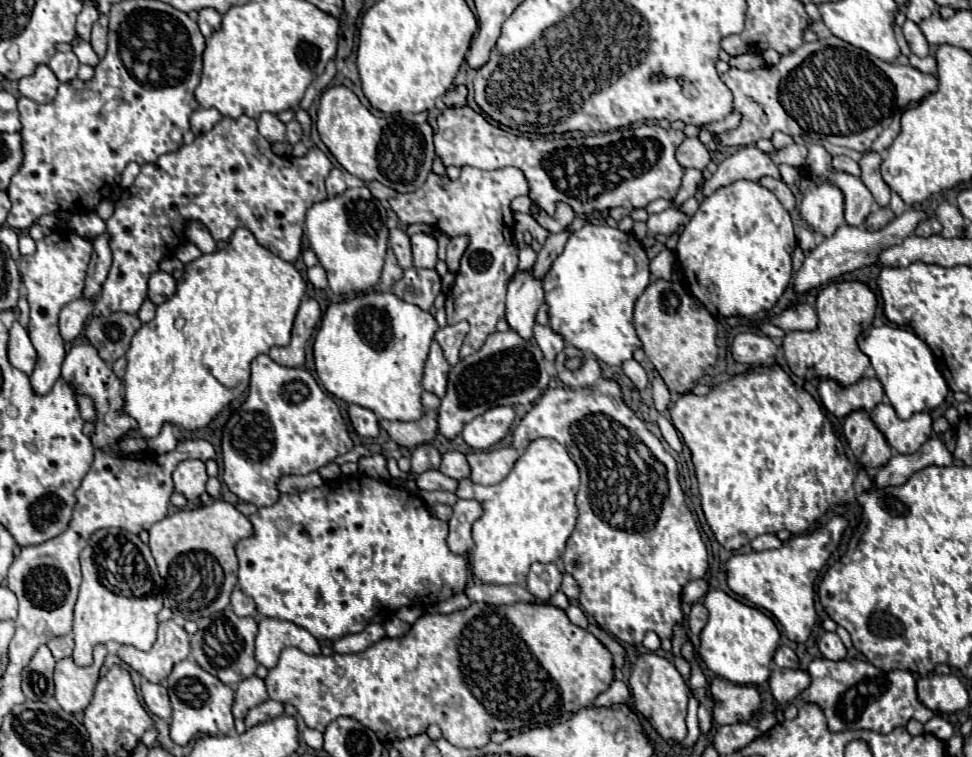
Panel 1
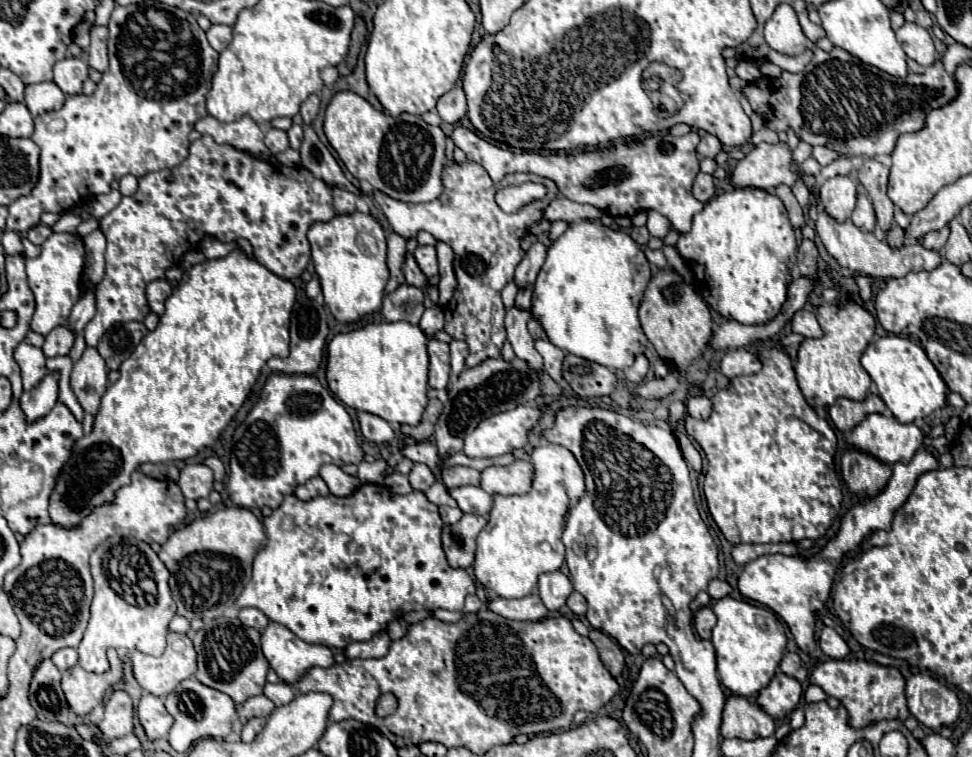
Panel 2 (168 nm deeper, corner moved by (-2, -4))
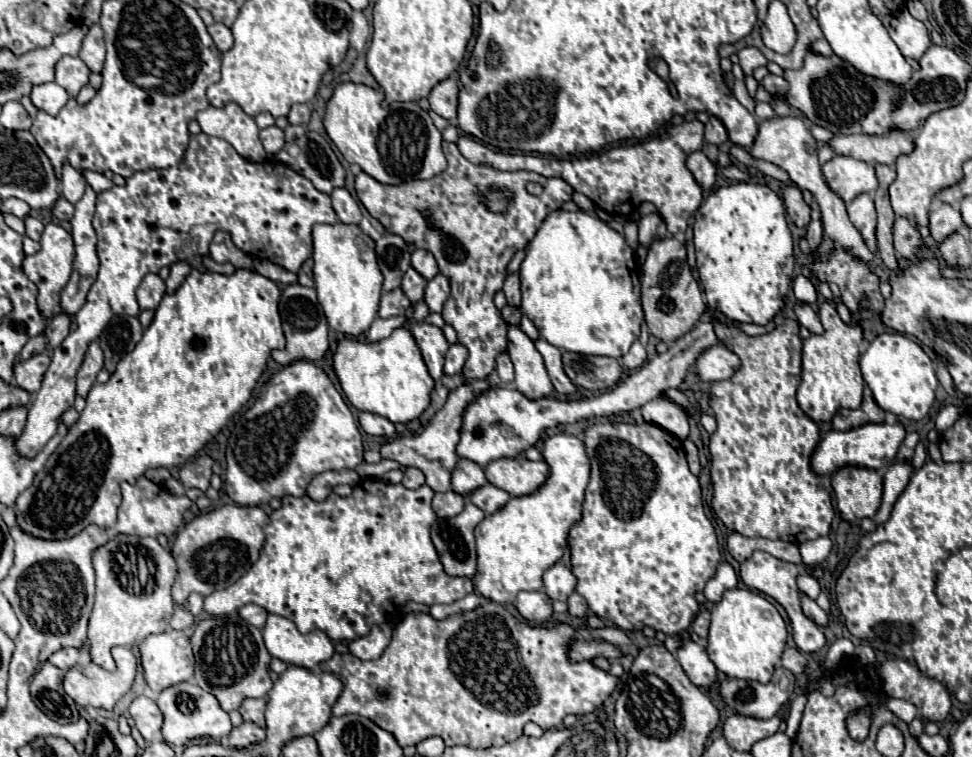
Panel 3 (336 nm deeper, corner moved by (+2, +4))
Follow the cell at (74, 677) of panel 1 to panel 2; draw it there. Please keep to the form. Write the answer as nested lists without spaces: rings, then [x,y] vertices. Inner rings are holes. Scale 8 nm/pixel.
[[[109,649],[107,653],[109,663],[111,663],[111,671],[97,675],[97,673],[89,673],[85,669],[81,669],[79,665],[75,665],[73,669],[67,669],[63,673],[63,693],[67,697],[67,703],[71,705],[71,709],[77,715],[87,715],[91,713],[95,707],[103,705],[105,695],[111,687],[115,687],[119,683],[119,679],[123,677],[123,663],[117,655],[115,649]]]

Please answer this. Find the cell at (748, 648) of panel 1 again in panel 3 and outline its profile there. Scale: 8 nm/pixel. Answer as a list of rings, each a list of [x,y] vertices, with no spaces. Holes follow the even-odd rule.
[[[729,589],[711,609],[707,653],[715,667],[731,679],[751,679],[769,683],[775,663],[787,643],[787,625],[779,611],[759,593],[749,589]]]

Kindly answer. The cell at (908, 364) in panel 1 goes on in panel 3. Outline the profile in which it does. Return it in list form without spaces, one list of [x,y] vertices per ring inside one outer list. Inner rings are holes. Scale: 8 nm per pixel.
[[[881,333],[869,343],[867,351],[859,359],[859,365],[865,383],[873,391],[873,397],[881,409],[915,421],[929,413],[939,381],[933,361],[915,341],[901,333]]]

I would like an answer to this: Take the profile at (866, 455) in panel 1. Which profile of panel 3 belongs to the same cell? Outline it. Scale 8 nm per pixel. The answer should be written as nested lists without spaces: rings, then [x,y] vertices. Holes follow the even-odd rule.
[[[847,465],[831,475],[831,485],[843,519],[855,521],[875,515],[883,493],[883,477],[875,469]]]

